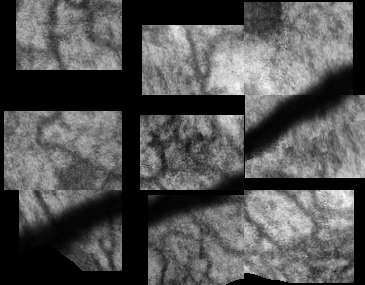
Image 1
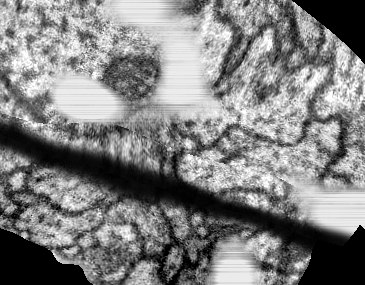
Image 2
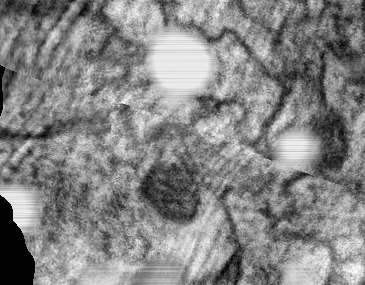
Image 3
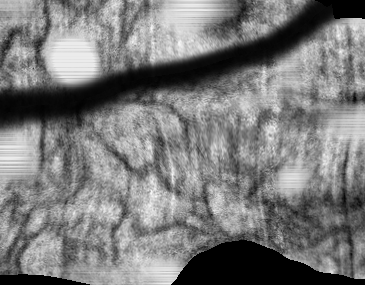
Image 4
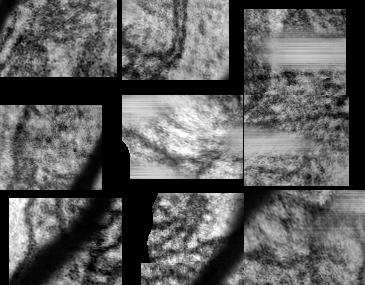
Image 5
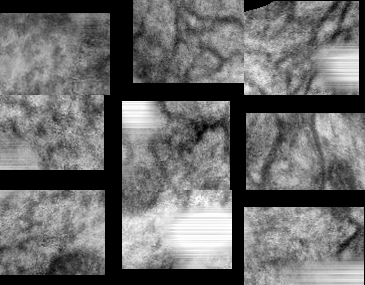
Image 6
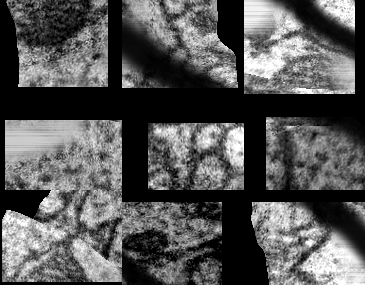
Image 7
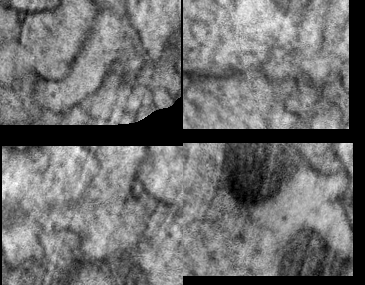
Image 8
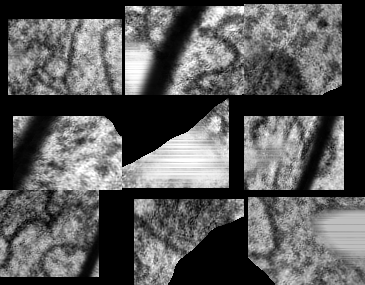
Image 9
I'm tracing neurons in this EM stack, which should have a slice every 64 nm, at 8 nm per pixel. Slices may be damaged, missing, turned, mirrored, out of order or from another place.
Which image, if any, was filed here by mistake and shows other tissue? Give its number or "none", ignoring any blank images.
5

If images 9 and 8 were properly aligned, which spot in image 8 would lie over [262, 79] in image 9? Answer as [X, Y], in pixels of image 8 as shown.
[261, 185]

